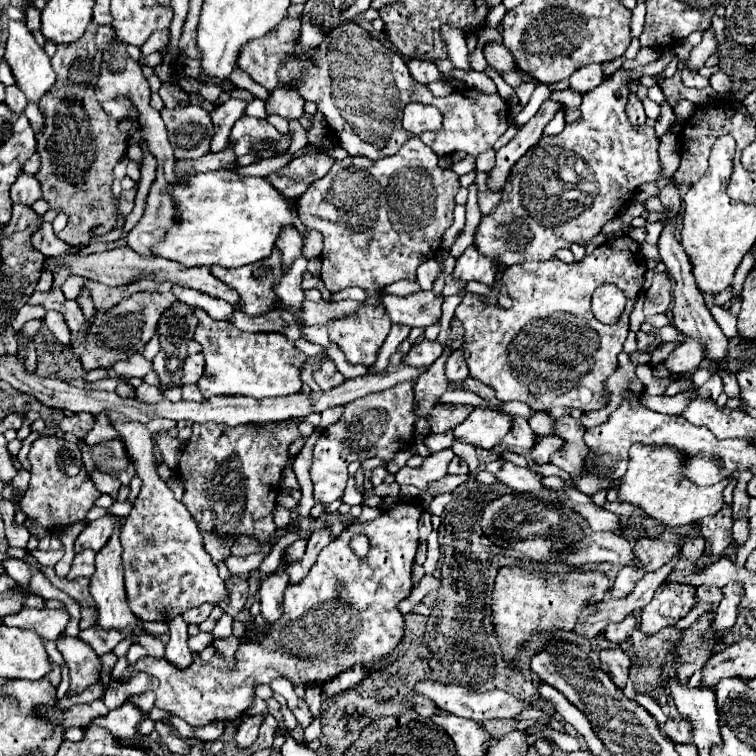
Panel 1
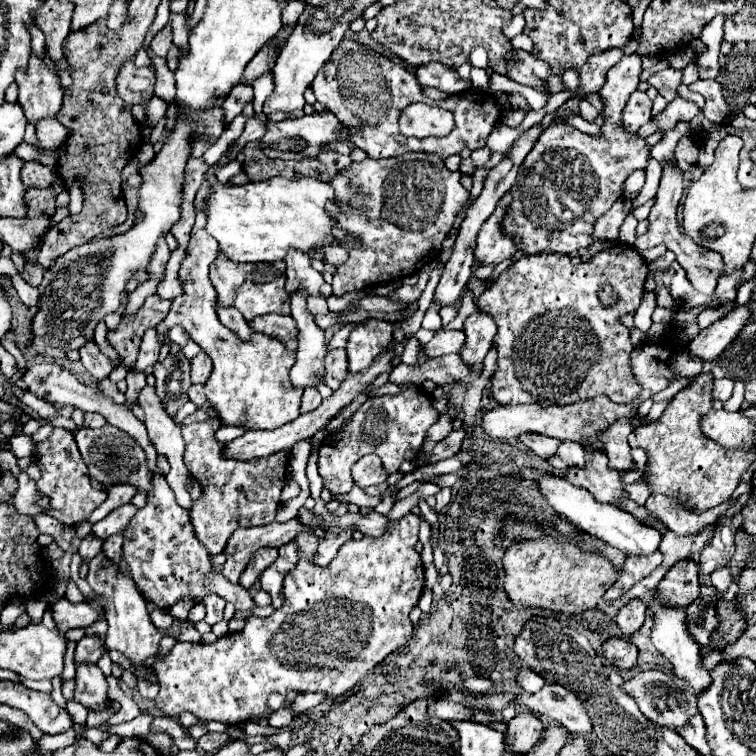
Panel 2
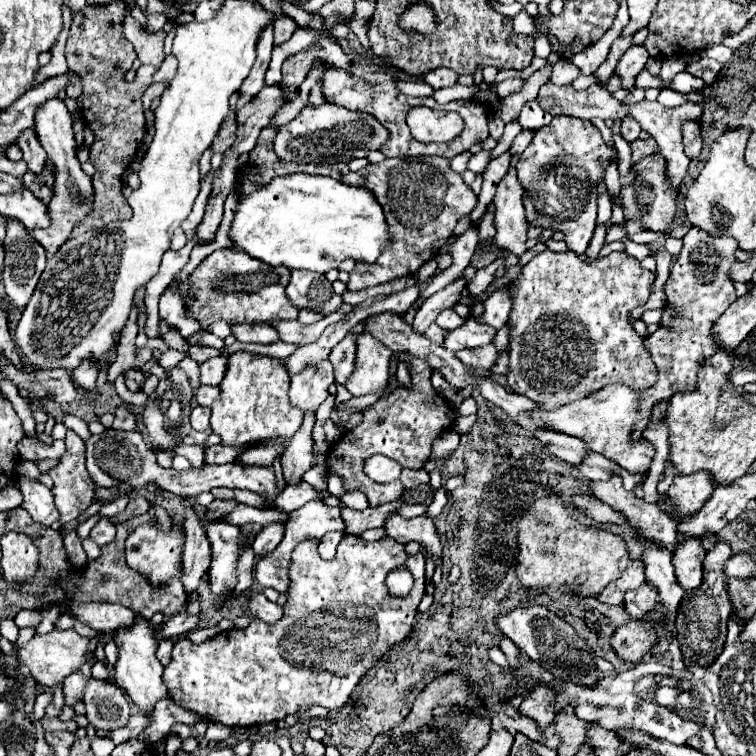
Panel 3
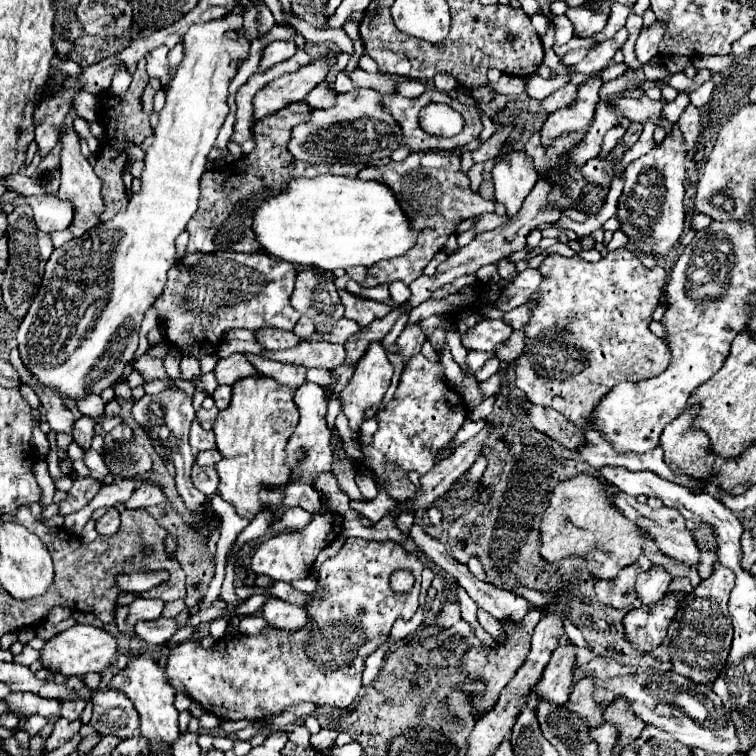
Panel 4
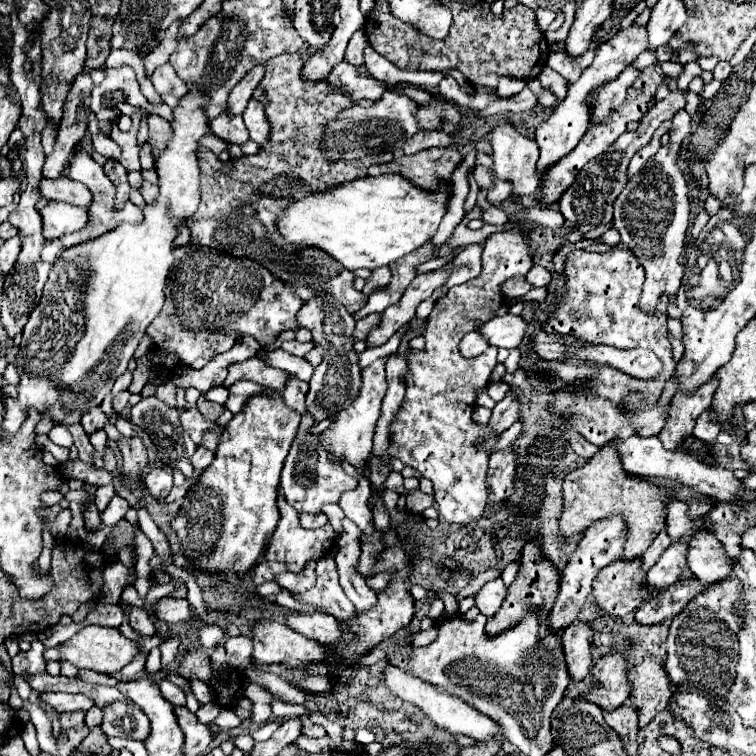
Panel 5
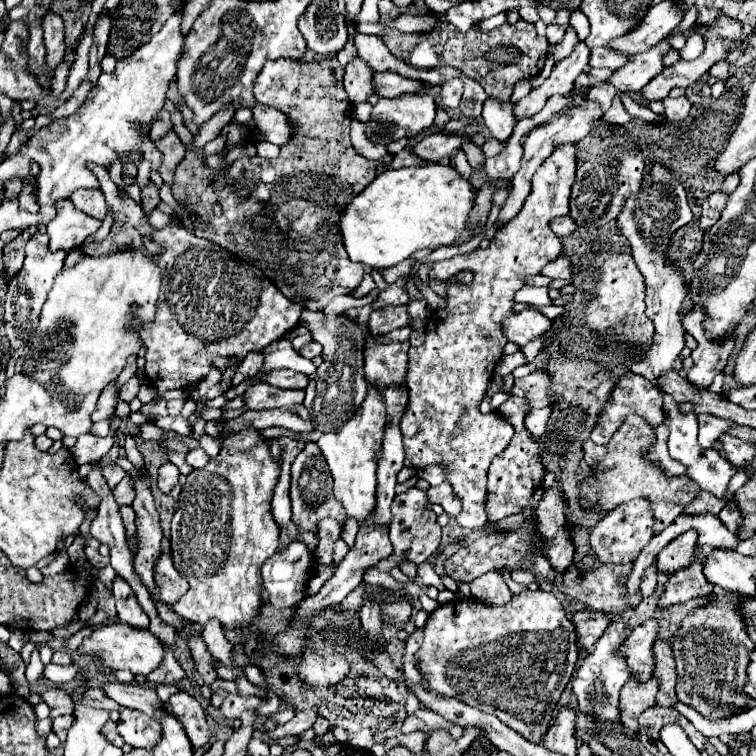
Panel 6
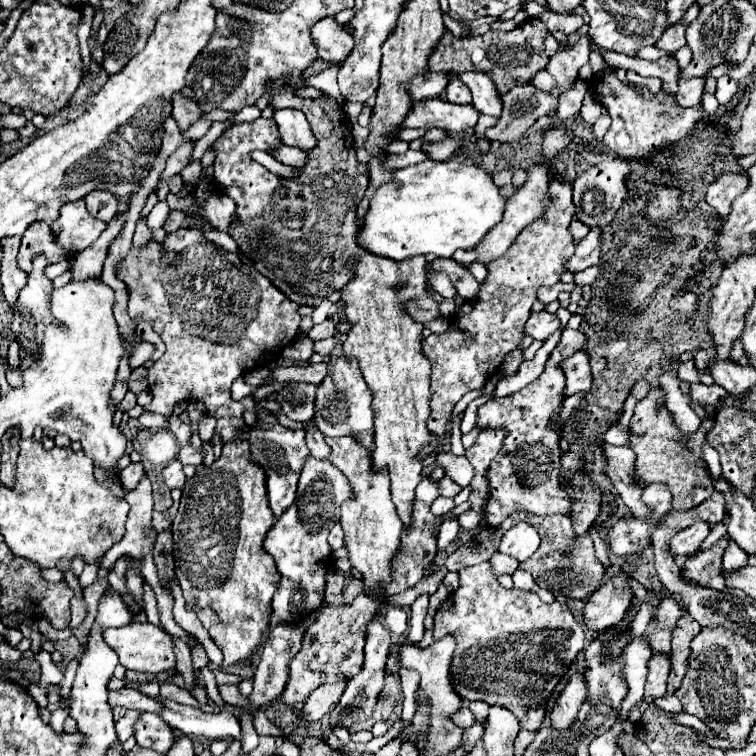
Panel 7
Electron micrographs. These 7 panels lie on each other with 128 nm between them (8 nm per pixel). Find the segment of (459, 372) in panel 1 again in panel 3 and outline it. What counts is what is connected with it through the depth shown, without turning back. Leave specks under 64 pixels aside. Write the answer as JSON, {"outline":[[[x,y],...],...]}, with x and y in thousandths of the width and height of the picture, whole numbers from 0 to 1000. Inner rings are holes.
{"outline":[[[672,376],[656,384],[651,392],[646,392],[640,397],[640,413],[630,421],[630,426],[643,429],[653,437],[661,437],[669,429],[672,413],[675,413],[675,392],[669,389],[672,389]]]}

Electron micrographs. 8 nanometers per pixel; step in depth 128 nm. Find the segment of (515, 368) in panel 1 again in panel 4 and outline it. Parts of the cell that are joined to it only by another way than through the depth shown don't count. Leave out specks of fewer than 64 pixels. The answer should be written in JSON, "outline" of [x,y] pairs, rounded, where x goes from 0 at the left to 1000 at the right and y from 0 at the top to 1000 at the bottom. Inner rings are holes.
{"outline":[[[828,328],[804,333],[802,341],[788,349],[775,347],[767,339],[746,341],[741,336],[728,336],[717,344],[712,360],[717,362],[717,373],[698,394],[698,402],[704,402],[704,418],[693,431],[696,458],[680,487],[683,511],[704,534],[733,540],[770,566],[772,550],[783,545],[788,529],[794,529],[794,524],[816,507],[813,504],[836,503],[840,507],[841,503],[870,497],[884,487],[884,458],[857,437],[862,413],[870,405],[870,392],[881,376],[881,360],[873,352],[862,357],[852,354]]]}

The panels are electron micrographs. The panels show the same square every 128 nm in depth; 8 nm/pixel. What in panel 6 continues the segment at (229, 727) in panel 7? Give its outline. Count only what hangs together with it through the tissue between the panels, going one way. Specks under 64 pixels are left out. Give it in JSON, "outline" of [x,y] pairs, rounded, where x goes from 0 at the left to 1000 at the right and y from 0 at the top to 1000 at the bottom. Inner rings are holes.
{"outline":[[[138,902],[132,907],[138,913],[140,921],[146,921],[153,931],[159,934],[172,934],[180,937],[196,947],[204,947],[204,937],[214,934],[217,929],[212,929],[212,923],[206,921],[206,915],[201,910],[185,907],[185,905],[159,905],[159,902]]]}

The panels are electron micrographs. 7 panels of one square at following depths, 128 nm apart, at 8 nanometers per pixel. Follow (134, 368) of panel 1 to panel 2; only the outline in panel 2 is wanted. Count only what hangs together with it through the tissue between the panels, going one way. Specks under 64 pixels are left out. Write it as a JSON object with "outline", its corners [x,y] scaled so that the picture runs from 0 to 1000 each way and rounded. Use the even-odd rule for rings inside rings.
{"outline":[[[116,450],[103,466],[106,466],[106,479],[111,481],[111,487],[114,487],[127,503],[140,500],[140,497],[146,495],[146,489],[151,487],[151,484],[148,484],[148,476],[130,463],[130,458],[124,455],[124,450]]]}

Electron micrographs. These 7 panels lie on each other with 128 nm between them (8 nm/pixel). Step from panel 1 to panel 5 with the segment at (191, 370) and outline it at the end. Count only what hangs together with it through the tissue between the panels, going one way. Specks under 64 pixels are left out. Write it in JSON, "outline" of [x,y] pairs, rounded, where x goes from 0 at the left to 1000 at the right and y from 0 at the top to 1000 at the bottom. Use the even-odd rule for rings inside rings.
{"outline":[[[328,474],[323,479],[310,479],[302,484],[302,497],[296,503],[296,511],[307,511],[315,503],[333,503],[349,513],[373,519],[381,503],[381,492],[365,489],[354,481],[349,481],[344,474]]]}

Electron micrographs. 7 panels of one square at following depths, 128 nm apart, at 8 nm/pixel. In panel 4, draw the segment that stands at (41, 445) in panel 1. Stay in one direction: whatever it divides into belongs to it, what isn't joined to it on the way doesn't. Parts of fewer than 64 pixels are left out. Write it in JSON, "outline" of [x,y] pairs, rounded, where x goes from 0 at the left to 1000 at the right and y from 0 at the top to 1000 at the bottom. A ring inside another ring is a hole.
{"outline":[[[108,550],[98,558],[98,569],[95,569],[95,579],[98,585],[114,598],[119,593],[119,585],[122,585],[122,577],[124,577],[124,556],[119,550]],[[101,630],[95,646],[90,648],[87,661],[82,661],[82,664],[77,667],[77,669],[79,669],[79,683],[90,683],[90,680],[95,680],[95,677],[108,675],[108,672],[130,653],[132,646],[135,646],[132,638],[127,638],[127,635],[122,635],[122,632]]]}

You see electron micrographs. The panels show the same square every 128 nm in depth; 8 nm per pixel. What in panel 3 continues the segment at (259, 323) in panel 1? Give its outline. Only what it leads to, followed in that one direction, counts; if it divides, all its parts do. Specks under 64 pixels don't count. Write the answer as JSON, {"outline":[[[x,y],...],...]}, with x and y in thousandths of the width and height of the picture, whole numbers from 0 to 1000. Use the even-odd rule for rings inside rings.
{"outline":[[[442,413],[415,429],[407,429],[407,431],[397,429],[394,423],[357,423],[352,429],[357,429],[368,439],[370,450],[402,458],[402,455],[418,452],[434,429],[450,426],[450,421],[455,421],[455,418],[454,414]]]}

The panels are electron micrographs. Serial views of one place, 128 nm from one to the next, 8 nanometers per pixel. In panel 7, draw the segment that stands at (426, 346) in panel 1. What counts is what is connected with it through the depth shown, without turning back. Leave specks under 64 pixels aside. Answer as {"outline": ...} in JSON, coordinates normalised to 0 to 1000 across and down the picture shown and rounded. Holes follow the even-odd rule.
{"outline":[[[704,413],[693,431],[693,442],[704,444],[706,450],[722,450],[738,431],[741,431],[741,423],[735,415]]]}

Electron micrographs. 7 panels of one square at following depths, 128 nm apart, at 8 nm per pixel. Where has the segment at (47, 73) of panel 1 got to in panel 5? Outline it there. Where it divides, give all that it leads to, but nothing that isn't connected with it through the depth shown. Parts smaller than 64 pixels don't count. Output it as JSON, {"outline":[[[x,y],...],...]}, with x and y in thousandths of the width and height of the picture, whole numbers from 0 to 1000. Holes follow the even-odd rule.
{"outline":[[[101,193],[101,201],[93,212],[93,220],[90,220],[90,235],[93,238],[101,238],[101,241],[108,241],[119,254],[122,254],[122,270],[116,272],[116,299],[111,304],[103,304],[103,307],[95,307],[95,310],[85,310],[79,312],[79,320],[85,323],[85,328],[93,328],[98,323],[106,323],[111,317],[122,317],[127,310],[135,310],[135,307],[146,307],[148,302],[153,302],[153,296],[159,294],[172,294],[172,296],[183,296],[183,291],[188,288],[188,278],[180,275],[172,265],[169,270],[164,272],[164,278],[153,280],[148,275],[148,265],[151,265],[151,243],[143,238],[143,233],[135,228],[135,220],[127,217],[116,201],[111,201],[111,196]]]}

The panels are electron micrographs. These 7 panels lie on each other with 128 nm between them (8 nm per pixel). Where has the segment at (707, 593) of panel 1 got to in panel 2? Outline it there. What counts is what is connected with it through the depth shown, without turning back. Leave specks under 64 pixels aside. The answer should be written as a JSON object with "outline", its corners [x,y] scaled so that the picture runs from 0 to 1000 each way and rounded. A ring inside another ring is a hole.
{"outline":[[[955,751],[955,754],[947,754],[942,762],[939,762],[939,770],[942,775],[950,780],[950,783],[960,783],[966,770],[968,770],[968,754],[966,751]]]}

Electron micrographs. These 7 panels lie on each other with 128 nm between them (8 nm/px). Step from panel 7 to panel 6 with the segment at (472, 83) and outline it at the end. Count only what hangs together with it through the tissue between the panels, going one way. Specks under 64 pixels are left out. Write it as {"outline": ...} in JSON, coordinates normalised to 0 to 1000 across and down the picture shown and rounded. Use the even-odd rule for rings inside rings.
{"outline":[[[646,130],[638,146],[638,156],[640,156],[640,167],[648,172],[651,183],[656,183],[659,188],[667,190],[677,180],[677,172],[683,167],[683,153],[677,148],[675,135]]]}

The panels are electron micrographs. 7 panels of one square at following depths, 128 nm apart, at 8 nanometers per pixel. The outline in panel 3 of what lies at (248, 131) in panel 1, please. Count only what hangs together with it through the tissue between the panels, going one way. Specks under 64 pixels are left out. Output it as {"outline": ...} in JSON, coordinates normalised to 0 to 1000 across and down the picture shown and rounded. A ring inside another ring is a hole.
{"outline":[[[444,138],[405,140],[384,164],[370,167],[362,183],[362,201],[370,212],[392,217],[426,217],[426,214],[463,214],[466,209],[481,209],[489,198],[500,198],[513,183],[513,172],[492,153],[474,151]]]}

